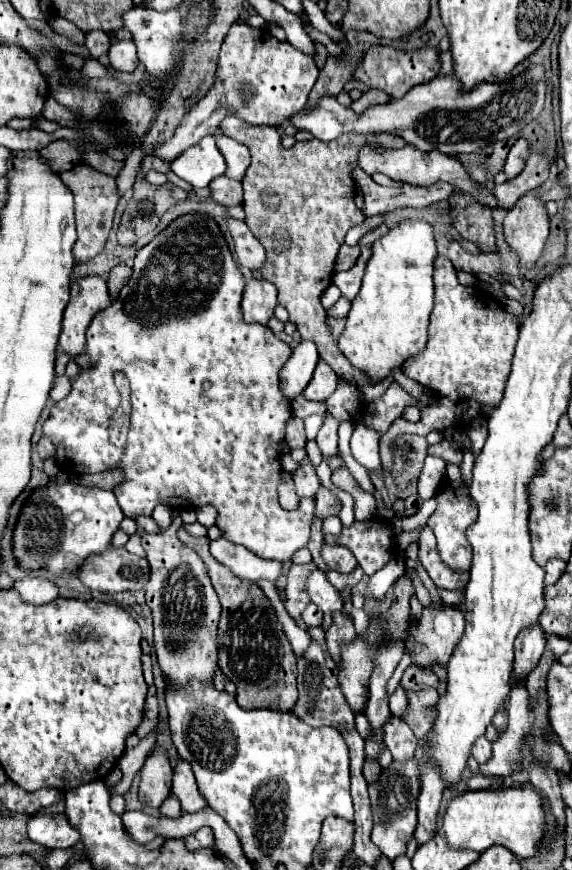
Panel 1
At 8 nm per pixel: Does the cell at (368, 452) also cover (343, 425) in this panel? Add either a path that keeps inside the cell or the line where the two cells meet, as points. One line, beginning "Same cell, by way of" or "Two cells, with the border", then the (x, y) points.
Two cells, with the border (350, 455), (351, 448), (349, 445), (349, 441), (351, 440), (355, 424)

